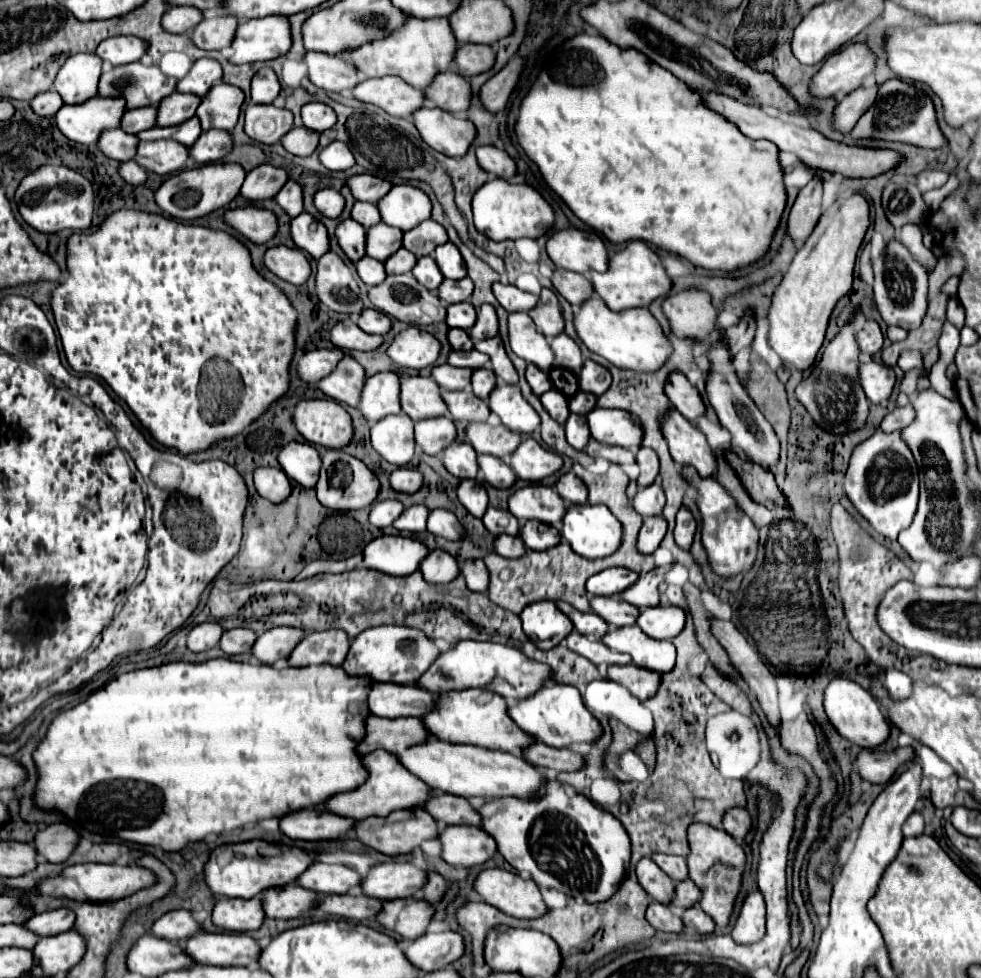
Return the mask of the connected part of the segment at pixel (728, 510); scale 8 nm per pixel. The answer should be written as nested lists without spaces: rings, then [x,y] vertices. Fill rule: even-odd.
[[[682,467],[682,475],[690,481],[692,487],[700,491],[700,497],[696,499],[702,519],[704,519],[704,529],[702,529],[702,543],[708,551],[710,565],[712,569],[726,577],[735,577],[739,573],[746,573],[754,559],[756,559],[756,549],[758,549],[758,529],[752,525],[750,517],[738,509],[736,501],[726,493],[722,485],[718,485],[716,479],[702,479],[696,475],[692,467]]]

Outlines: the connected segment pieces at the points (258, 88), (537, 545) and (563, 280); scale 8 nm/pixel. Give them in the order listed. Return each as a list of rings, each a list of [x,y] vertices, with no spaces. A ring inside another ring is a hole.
[[[260,67],[252,79],[252,101],[272,103],[280,93],[280,81],[270,67]]]
[[[528,521],[522,529],[522,535],[524,535],[524,543],[528,549],[534,549],[534,551],[544,551],[544,549],[550,549],[554,545],[558,545],[562,541],[562,535],[556,527],[552,525],[544,525],[540,521]]]
[[[556,269],[552,275],[552,283],[554,283],[556,291],[564,299],[568,299],[574,307],[580,307],[584,301],[588,301],[594,295],[594,287],[592,287],[590,279],[584,275],[578,275],[574,271]]]

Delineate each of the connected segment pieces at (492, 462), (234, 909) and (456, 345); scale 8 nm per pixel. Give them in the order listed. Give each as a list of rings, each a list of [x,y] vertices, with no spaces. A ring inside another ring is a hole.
[[[478,455],[480,461],[480,473],[482,477],[496,489],[508,489],[516,483],[516,473],[512,473],[512,467],[498,457],[492,455]]]
[[[220,897],[214,907],[214,923],[228,931],[254,931],[266,919],[262,899],[228,899]]]
[[[450,329],[448,333],[448,339],[450,339],[450,345],[452,349],[462,349],[462,351],[470,351],[474,347],[470,335],[464,331],[464,329]]]

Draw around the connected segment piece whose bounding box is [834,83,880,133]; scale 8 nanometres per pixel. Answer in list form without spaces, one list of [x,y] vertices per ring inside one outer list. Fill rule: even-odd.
[[[878,83],[872,87],[858,87],[852,93],[848,93],[836,107],[836,117],[834,117],[834,127],[842,133],[848,133],[854,129],[856,121],[874,105],[878,97]]]

